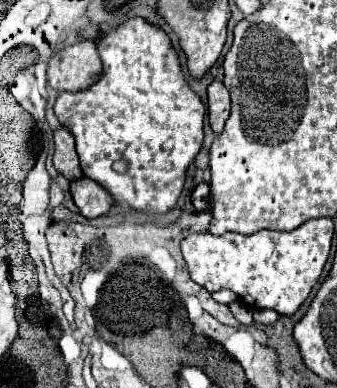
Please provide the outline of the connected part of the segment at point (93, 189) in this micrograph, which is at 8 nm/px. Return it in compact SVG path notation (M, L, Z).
M87 177L79 179L79 183L71 183L71 195L79 207L79 213L87 219L101 217L115 205L113 197L103 187L99 187L99 183Z

